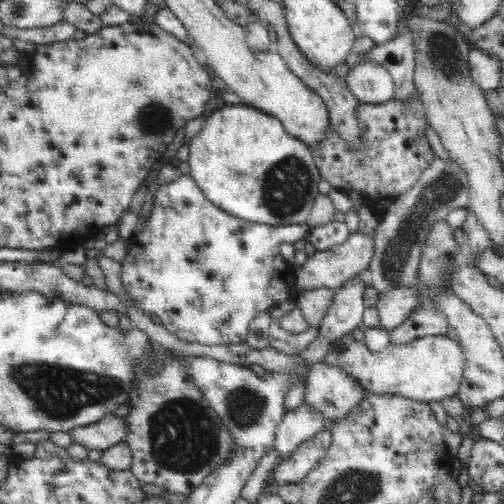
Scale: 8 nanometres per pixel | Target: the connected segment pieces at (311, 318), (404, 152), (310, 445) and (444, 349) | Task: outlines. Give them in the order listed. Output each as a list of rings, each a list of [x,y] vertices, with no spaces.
[[[314,288],[314,290],[300,290],[294,294],[294,303],[303,314],[304,320],[310,327],[318,327],[324,318],[330,303],[332,302],[335,289]]]
[[[418,93],[406,105],[396,100],[372,105],[361,103],[360,107],[356,108],[356,115],[358,115],[356,119],[360,121],[360,127],[362,127],[362,146],[358,150],[350,150],[345,140],[342,140],[332,128],[324,130],[324,140],[311,149],[321,178],[327,180],[331,187],[344,189],[346,192],[361,191],[362,196],[366,196],[364,203],[370,205],[374,209],[374,215],[380,218],[391,202],[416,182],[419,174],[435,156],[424,133],[429,123],[423,106]]]
[[[324,428],[319,434],[312,436],[295,452],[277,464],[270,474],[270,479],[278,485],[300,483],[326,455],[331,446],[331,430]]]
[[[350,333],[330,342],[323,361],[341,368],[365,390],[366,396],[394,394],[416,402],[434,402],[457,395],[463,369],[459,342],[446,335],[428,335],[409,343],[388,343],[384,350],[374,352],[366,347],[364,340],[356,340]]]

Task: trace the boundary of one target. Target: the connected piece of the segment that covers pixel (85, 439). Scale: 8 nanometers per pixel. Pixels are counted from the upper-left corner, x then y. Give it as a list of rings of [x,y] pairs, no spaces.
[[[110,414],[98,422],[93,422],[92,425],[78,426],[69,433],[72,443],[84,446],[86,451],[93,449],[104,451],[122,443],[126,431],[128,425],[123,417]]]

